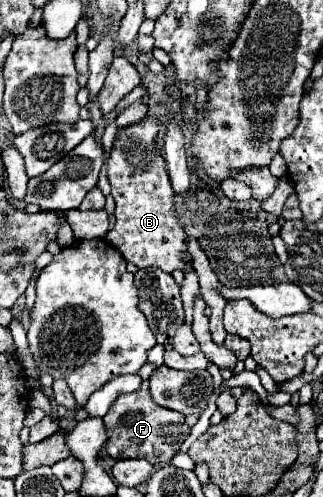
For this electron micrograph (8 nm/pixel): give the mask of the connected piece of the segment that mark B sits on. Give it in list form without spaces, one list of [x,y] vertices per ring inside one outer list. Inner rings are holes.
[[[146,116],[136,124],[120,128],[116,134],[108,156],[108,180],[112,198],[116,200],[116,226],[106,234],[106,240],[120,250],[126,262],[138,268],[154,266],[172,274],[174,270],[186,272],[192,264],[192,254],[188,252],[188,234],[174,206],[174,190],[168,180],[166,160],[156,146],[160,128],[162,118]]]

